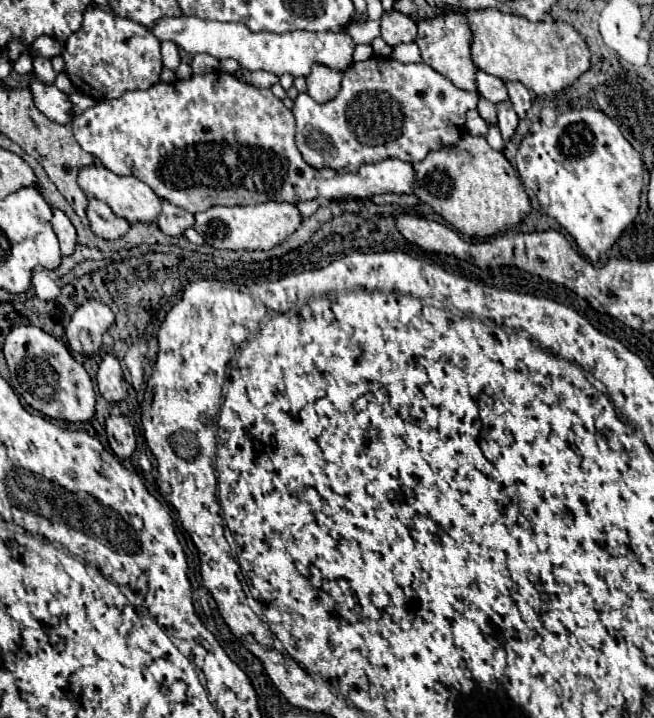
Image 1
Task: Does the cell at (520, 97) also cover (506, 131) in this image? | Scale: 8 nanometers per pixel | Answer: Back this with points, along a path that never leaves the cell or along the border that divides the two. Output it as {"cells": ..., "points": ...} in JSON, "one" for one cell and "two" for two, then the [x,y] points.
{"cells":"two","points":[[508,100],[511,102],[511,105],[513,106],[513,109],[515,110],[515,113],[517,113],[517,115],[519,116],[520,120]]}

